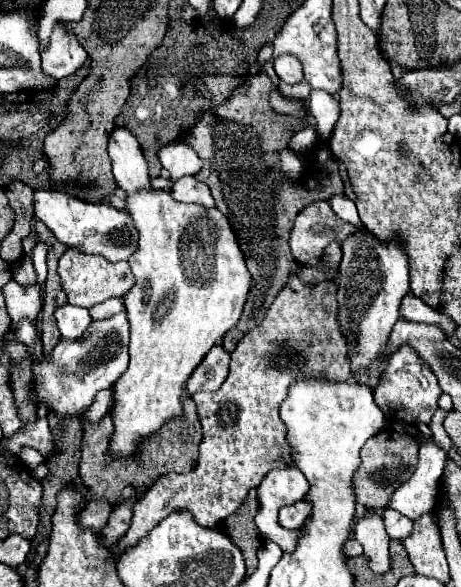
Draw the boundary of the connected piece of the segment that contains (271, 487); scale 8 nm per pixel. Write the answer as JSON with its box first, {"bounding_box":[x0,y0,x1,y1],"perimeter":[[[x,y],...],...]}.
{"bounding_box":[254,467,310,553],"perimeter":[[[296,467],[270,471],[270,473],[264,477],[264,481],[260,483],[260,487],[258,487],[258,513],[256,513],[256,517],[254,517],[256,527],[260,529],[260,533],[264,535],[265,539],[280,545],[280,549],[282,549],[284,553],[292,553],[292,551],[296,549],[298,539],[300,539],[302,533],[300,533],[300,529],[292,529],[292,531],[290,531],[290,529],[284,529],[282,525],[278,525],[278,509],[284,507],[284,505],[292,505],[292,503],[296,503],[296,501],[302,501],[302,499],[306,497],[308,489],[310,489],[310,483],[306,481],[304,473],[302,473],[300,469],[296,469]]]}

